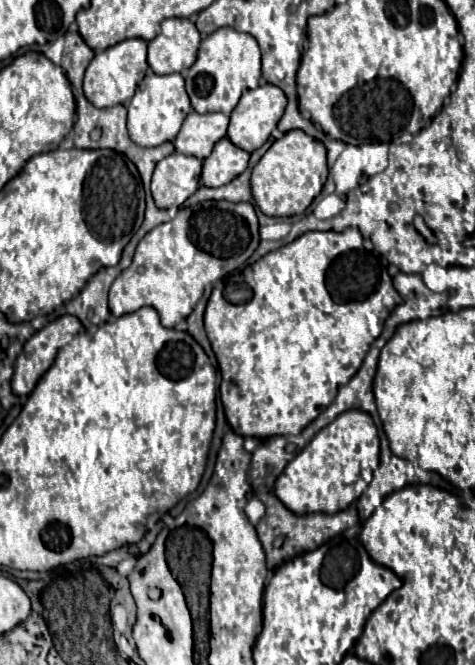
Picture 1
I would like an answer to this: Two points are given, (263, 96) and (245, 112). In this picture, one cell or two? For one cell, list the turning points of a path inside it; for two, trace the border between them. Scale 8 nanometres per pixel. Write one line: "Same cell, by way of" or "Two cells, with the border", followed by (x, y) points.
Same cell, by way of (253, 111)

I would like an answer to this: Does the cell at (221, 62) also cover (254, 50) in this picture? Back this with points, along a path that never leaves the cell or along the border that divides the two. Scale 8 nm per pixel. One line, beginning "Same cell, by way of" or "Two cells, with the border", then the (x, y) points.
Same cell, by way of (239, 66)

